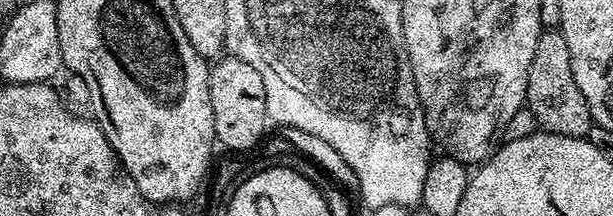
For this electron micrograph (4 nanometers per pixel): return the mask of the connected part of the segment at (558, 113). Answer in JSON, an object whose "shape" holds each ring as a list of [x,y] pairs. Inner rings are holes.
{"shape":[[[559,30],[540,33],[526,82],[526,106],[534,114],[537,125],[546,132],[584,138],[594,127],[590,106],[586,106],[586,98],[582,98],[582,90],[578,90],[578,82],[574,82],[574,70],[570,70],[570,50],[566,46],[566,38]]]}

